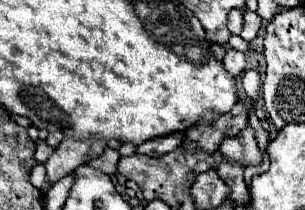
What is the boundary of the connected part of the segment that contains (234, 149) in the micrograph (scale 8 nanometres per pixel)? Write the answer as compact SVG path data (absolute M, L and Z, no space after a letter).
M247 125L239 135L235 137L225 137L219 151L223 153L225 159L229 161L239 161L243 165L257 165L261 163L261 149L257 145L257 139L255 139L255 131L251 125Z

